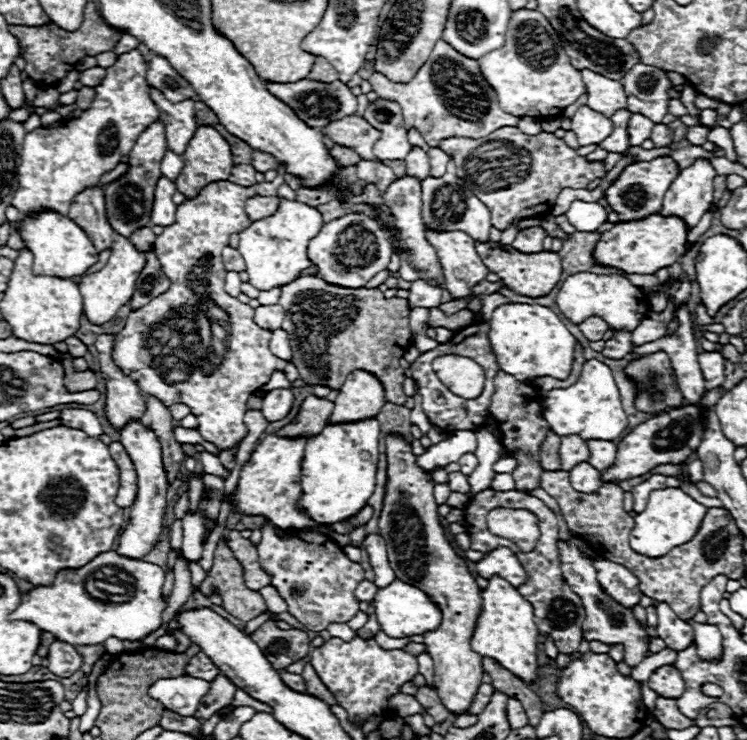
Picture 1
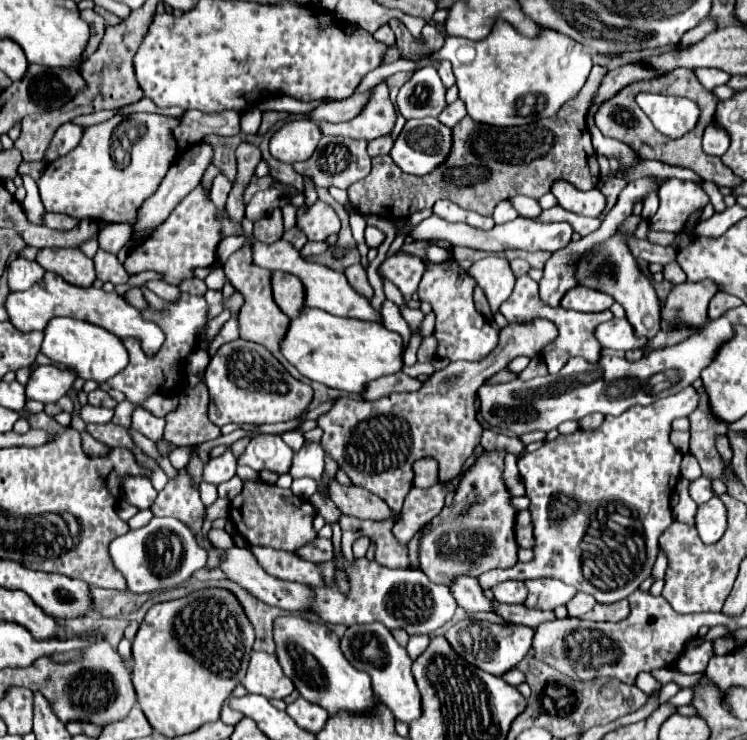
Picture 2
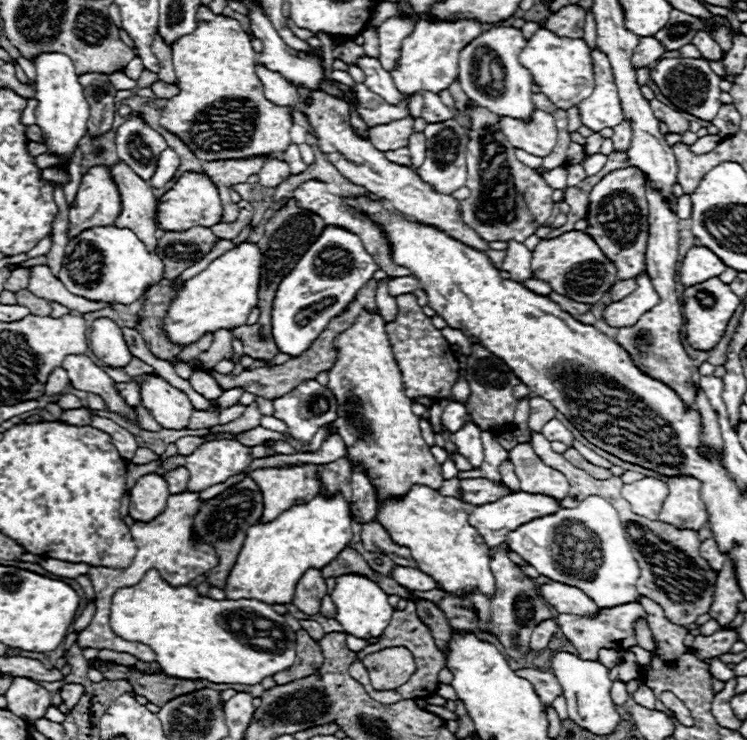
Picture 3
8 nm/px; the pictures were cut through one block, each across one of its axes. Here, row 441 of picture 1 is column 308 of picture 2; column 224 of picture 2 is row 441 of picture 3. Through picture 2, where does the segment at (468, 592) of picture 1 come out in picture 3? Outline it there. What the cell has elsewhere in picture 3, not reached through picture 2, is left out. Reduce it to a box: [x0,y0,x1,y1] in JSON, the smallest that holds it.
[328,314,444,508]

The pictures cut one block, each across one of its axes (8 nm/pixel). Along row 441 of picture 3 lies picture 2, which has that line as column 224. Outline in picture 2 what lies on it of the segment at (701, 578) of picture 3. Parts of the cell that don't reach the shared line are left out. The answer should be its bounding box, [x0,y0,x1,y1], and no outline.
[208,528,234,548]

